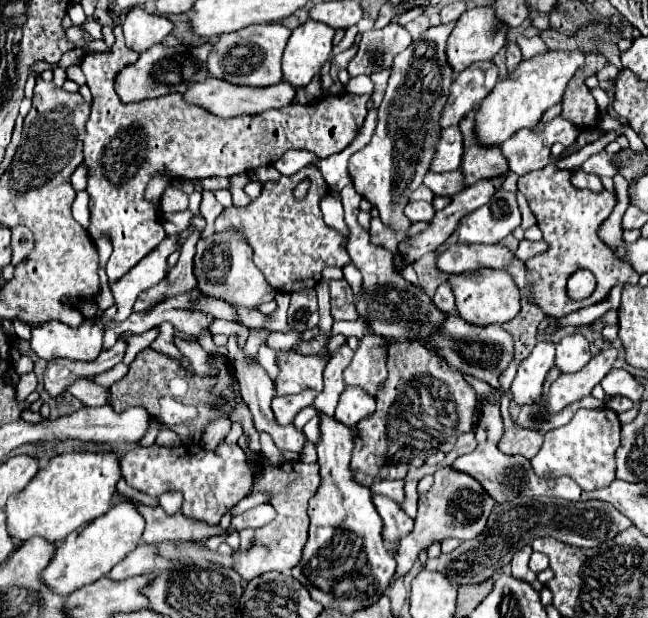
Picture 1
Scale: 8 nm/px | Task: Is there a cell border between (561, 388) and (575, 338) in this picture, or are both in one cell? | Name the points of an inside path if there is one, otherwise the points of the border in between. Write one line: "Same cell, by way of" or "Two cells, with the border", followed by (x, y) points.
Two cells, with the border (562, 373), (575, 373), (581, 371), (582, 367), (585, 367), (590, 362), (590, 359), (593, 357), (594, 352)

